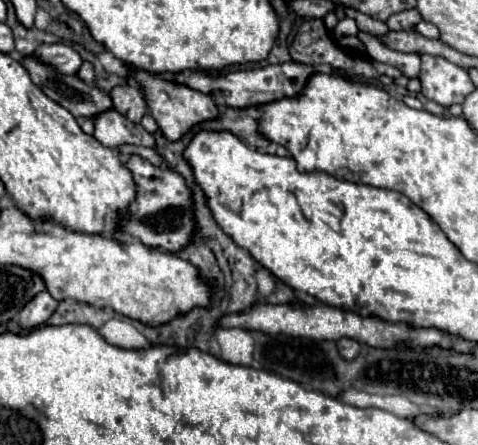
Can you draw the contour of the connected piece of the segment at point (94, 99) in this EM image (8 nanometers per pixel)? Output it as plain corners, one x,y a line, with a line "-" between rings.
33,56
23,58
31,80
59,106
69,110
75,118
97,118
99,114
113,110
113,100
109,92
97,88
95,84
85,84
77,76
65,76
55,72
51,66
43,66

